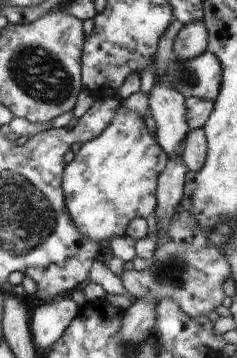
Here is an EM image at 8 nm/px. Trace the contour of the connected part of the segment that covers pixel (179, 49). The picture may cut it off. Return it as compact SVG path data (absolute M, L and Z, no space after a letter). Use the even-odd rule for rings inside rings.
M192 21L182 26L174 40L174 59L183 61L203 53L209 43L209 34L202 21Z

